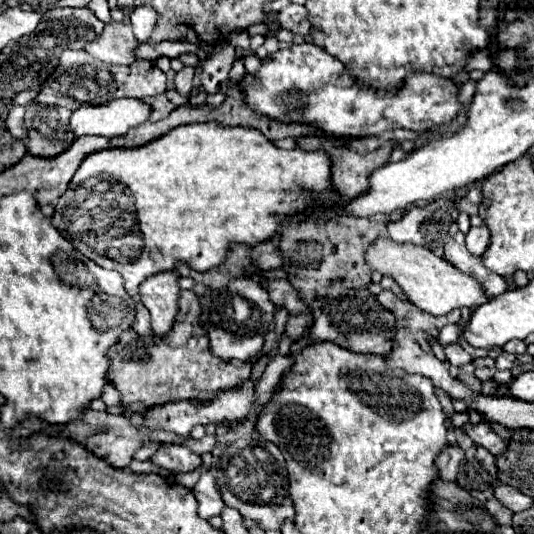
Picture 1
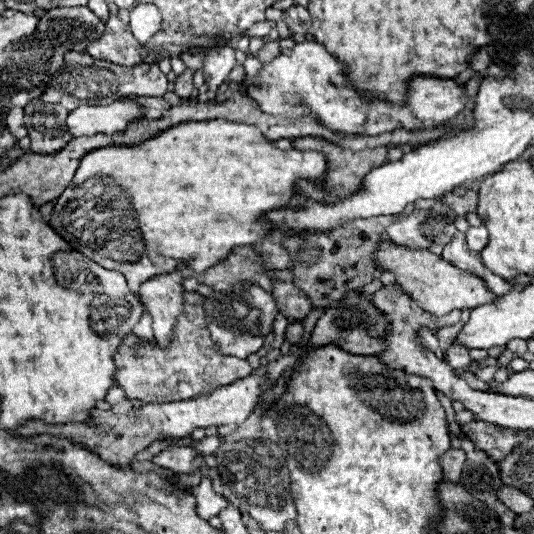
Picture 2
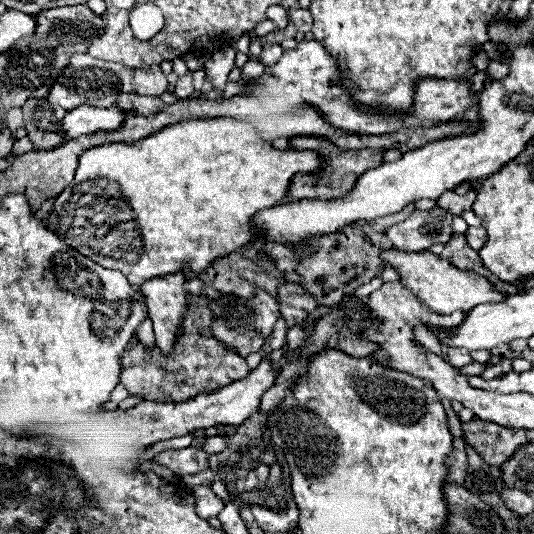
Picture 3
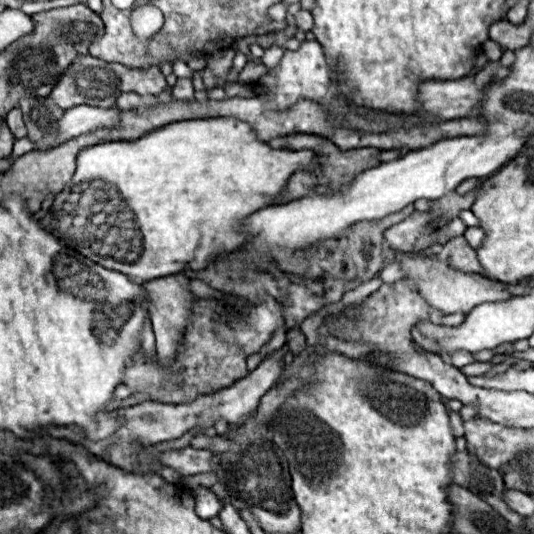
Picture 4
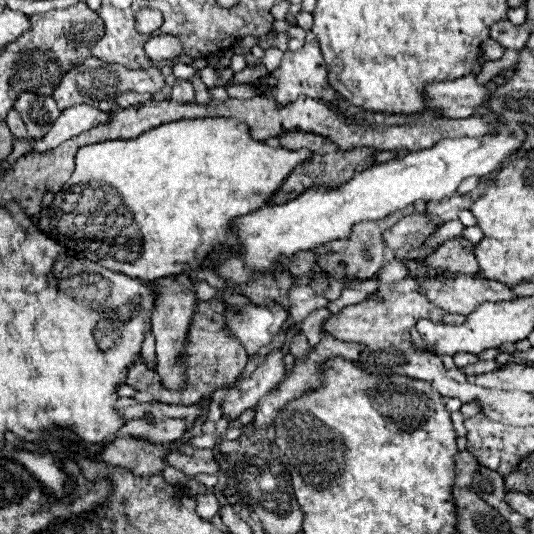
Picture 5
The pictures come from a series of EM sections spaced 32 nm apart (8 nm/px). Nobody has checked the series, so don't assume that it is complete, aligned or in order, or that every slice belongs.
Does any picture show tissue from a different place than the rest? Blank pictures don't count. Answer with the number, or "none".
none

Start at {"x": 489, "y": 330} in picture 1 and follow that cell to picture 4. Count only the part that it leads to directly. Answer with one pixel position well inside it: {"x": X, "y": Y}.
{"x": 493, "y": 324}

